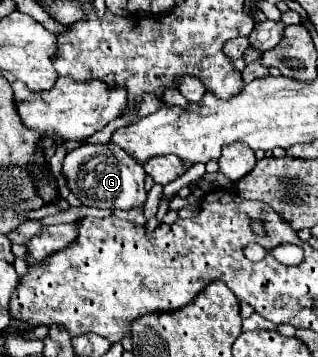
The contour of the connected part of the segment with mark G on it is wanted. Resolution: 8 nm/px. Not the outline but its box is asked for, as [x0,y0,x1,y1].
[62,143,144,209]

